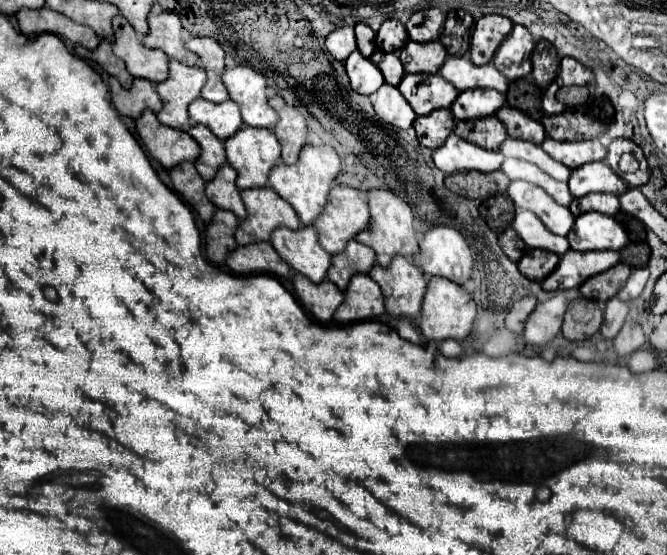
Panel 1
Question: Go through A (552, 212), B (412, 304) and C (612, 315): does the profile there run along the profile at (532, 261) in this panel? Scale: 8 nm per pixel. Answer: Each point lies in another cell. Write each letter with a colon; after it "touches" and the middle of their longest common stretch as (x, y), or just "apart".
A: apart
B: apart
C: apart

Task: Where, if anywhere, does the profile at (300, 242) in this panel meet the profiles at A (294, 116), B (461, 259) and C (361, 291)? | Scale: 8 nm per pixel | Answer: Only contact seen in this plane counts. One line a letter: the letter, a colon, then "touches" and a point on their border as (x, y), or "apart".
A: apart
B: apart
C: apart

